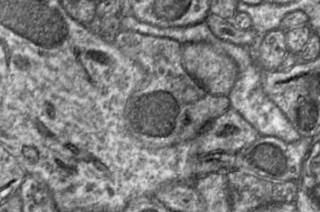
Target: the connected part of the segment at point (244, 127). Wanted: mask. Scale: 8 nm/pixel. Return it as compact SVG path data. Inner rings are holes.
M229 107L197 135L199 155L213 152L235 154L261 135L235 109Z

